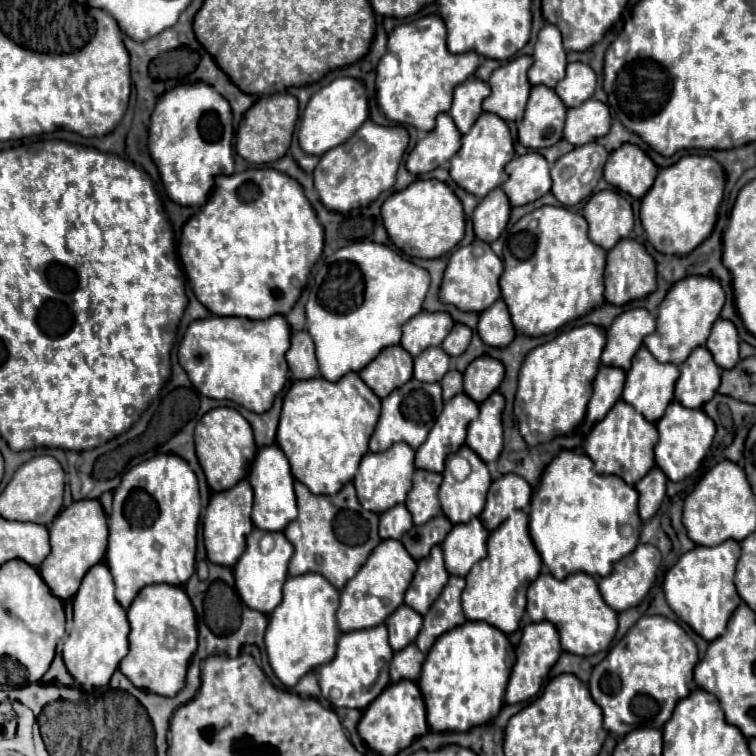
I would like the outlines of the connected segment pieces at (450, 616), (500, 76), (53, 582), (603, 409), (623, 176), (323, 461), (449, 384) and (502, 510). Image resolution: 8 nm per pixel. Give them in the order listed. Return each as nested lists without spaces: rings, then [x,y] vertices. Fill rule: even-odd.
[[[449,577],[447,587],[439,595],[439,599],[431,605],[429,613],[423,619],[423,629],[417,637],[417,647],[427,653],[435,639],[445,631],[451,631],[457,625],[463,625],[467,619],[461,609],[461,591],[465,587],[463,577]]]
[[[527,55],[515,57],[493,71],[489,79],[491,95],[483,101],[483,111],[499,115],[503,121],[519,121],[531,91],[527,71],[533,59]]]
[[[83,499],[75,501],[69,507],[65,507],[59,517],[49,527],[51,533],[51,553],[41,563],[39,573],[43,581],[47,583],[49,591],[59,597],[61,601],[71,599],[79,585],[83,575],[97,563],[105,561],[105,549],[107,549],[107,517],[99,501],[95,499]]]
[[[601,365],[595,381],[593,381],[593,397],[587,407],[587,419],[597,423],[607,415],[607,411],[621,399],[625,383],[625,371],[619,367],[605,367]]]
[[[621,145],[605,163],[605,181],[635,199],[641,199],[657,175],[657,165],[637,145]]]
[[[347,373],[337,383],[323,377],[295,381],[283,397],[277,429],[277,445],[287,455],[293,477],[315,495],[335,495],[345,483],[351,483],[359,461],[369,453],[369,437],[379,419],[379,403],[379,397],[357,373]]]
[[[449,371],[443,379],[441,379],[441,387],[443,387],[443,401],[459,395],[463,391],[463,375],[459,371]]]
[[[507,473],[499,477],[489,487],[487,505],[481,513],[483,525],[489,531],[493,531],[507,519],[511,511],[529,509],[529,501],[531,501],[531,487],[523,477],[515,473]]]

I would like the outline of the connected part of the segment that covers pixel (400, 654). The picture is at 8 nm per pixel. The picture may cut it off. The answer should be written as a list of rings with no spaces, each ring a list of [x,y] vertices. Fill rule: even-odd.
[[[415,643],[407,645],[403,651],[397,651],[397,653],[393,655],[391,665],[389,665],[391,681],[393,681],[393,683],[403,681],[403,679],[417,681],[417,679],[419,679],[419,673],[421,673],[423,661],[425,661],[425,655],[415,647]]]

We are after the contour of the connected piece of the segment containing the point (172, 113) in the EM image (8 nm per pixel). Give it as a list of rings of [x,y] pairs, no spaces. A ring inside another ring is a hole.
[[[205,83],[167,91],[151,115],[149,153],[159,167],[167,195],[187,207],[201,207],[217,175],[233,173],[233,119],[229,103]]]

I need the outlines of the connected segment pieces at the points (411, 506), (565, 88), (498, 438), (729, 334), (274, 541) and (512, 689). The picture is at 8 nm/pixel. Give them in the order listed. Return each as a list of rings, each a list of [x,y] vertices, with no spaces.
[[[423,469],[415,471],[413,489],[409,491],[407,501],[405,501],[415,525],[423,525],[441,513],[441,505],[439,505],[439,497],[437,497],[441,481],[443,481],[443,477],[439,473],[431,473],[431,471],[423,471]]]
[[[569,63],[567,75],[557,83],[555,93],[561,97],[565,107],[579,107],[595,93],[595,71],[585,63]]]
[[[495,391],[495,395],[489,395],[479,405],[481,413],[467,429],[467,447],[471,447],[471,451],[475,451],[485,463],[497,461],[503,449],[503,405],[503,395]]]
[[[717,319],[705,345],[721,369],[731,369],[739,361],[739,335],[731,321]]]
[[[261,529],[251,531],[251,535],[247,537],[247,549],[233,567],[235,588],[247,607],[269,615],[281,603],[281,587],[287,579],[287,565],[291,555],[293,547],[285,539],[283,532],[263,532]]]
[[[547,621],[527,623],[523,627],[523,637],[521,637],[521,643],[519,643],[515,653],[517,653],[517,661],[515,661],[507,691],[505,691],[505,701],[507,703],[521,703],[521,701],[533,699],[541,691],[541,685],[543,685],[547,673],[551,671],[551,667],[557,663],[557,659],[561,655],[559,635],[557,635],[555,627]]]

